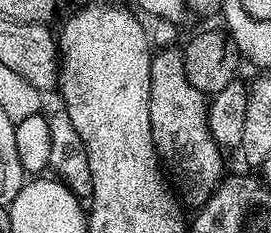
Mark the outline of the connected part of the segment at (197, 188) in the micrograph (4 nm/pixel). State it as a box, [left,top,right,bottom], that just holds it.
[148,45,224,209]

